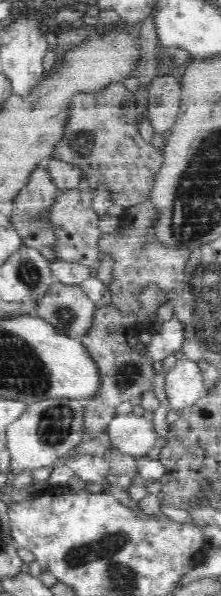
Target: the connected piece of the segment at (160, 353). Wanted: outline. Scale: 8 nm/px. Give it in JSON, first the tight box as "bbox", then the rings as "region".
{"bbox":[147,314,185,360],"region":[[[175,314],[172,319],[161,322],[160,333],[147,339],[147,353],[154,360],[163,360],[181,349],[185,340],[185,328],[182,320]]]}

